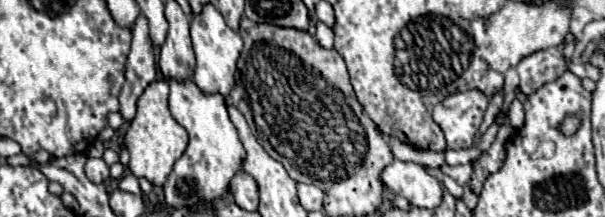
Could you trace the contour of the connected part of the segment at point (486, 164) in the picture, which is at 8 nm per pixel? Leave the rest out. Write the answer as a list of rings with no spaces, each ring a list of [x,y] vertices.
[[[510,123],[502,125],[500,131],[498,131],[496,141],[492,143],[492,147],[490,147],[488,151],[484,151],[484,153],[480,155],[480,159],[476,161],[476,165],[474,165],[474,175],[472,175],[472,191],[474,191],[476,195],[478,195],[480,189],[482,189],[482,181],[484,181],[490,173],[494,173],[494,171],[500,169],[500,165],[502,165],[502,161],[504,161],[504,155],[506,155],[506,143],[510,141],[512,133],[514,133],[514,129],[512,129]]]

